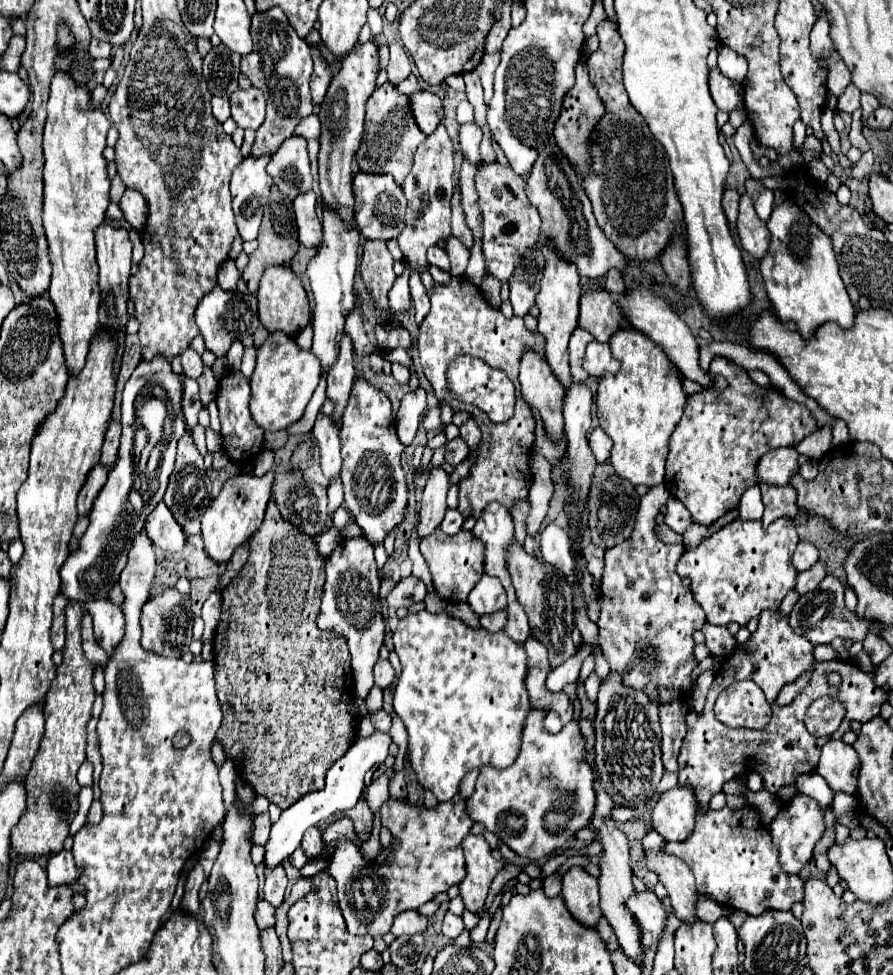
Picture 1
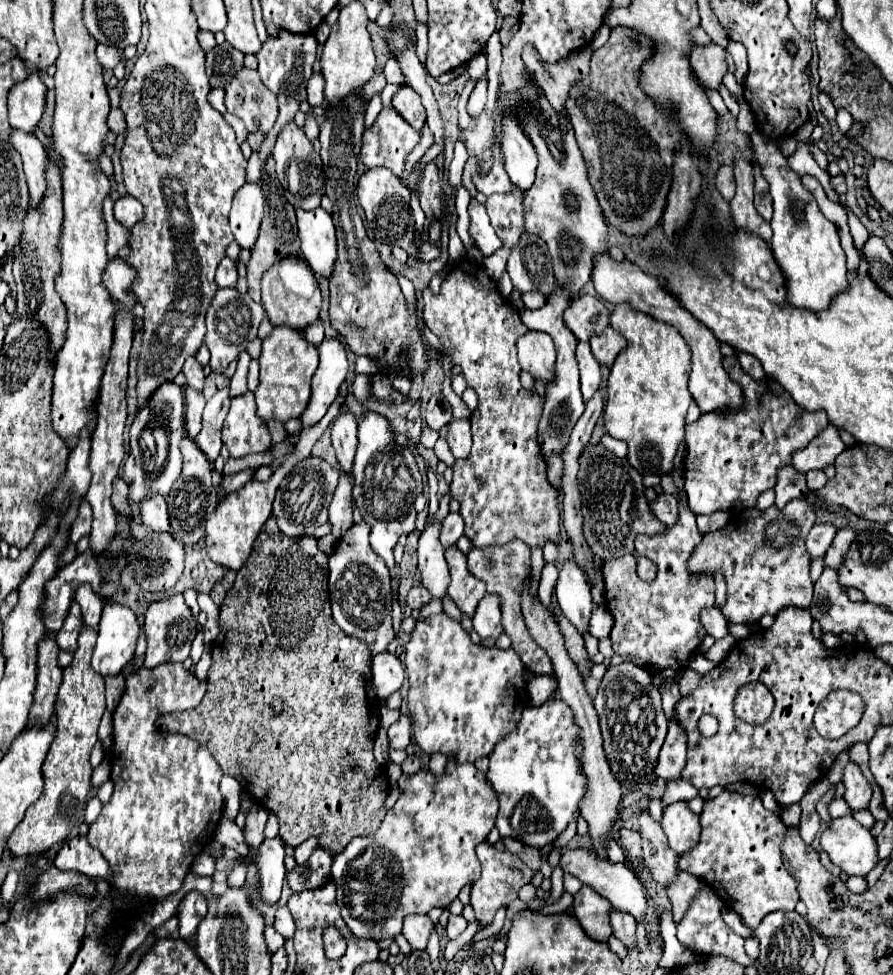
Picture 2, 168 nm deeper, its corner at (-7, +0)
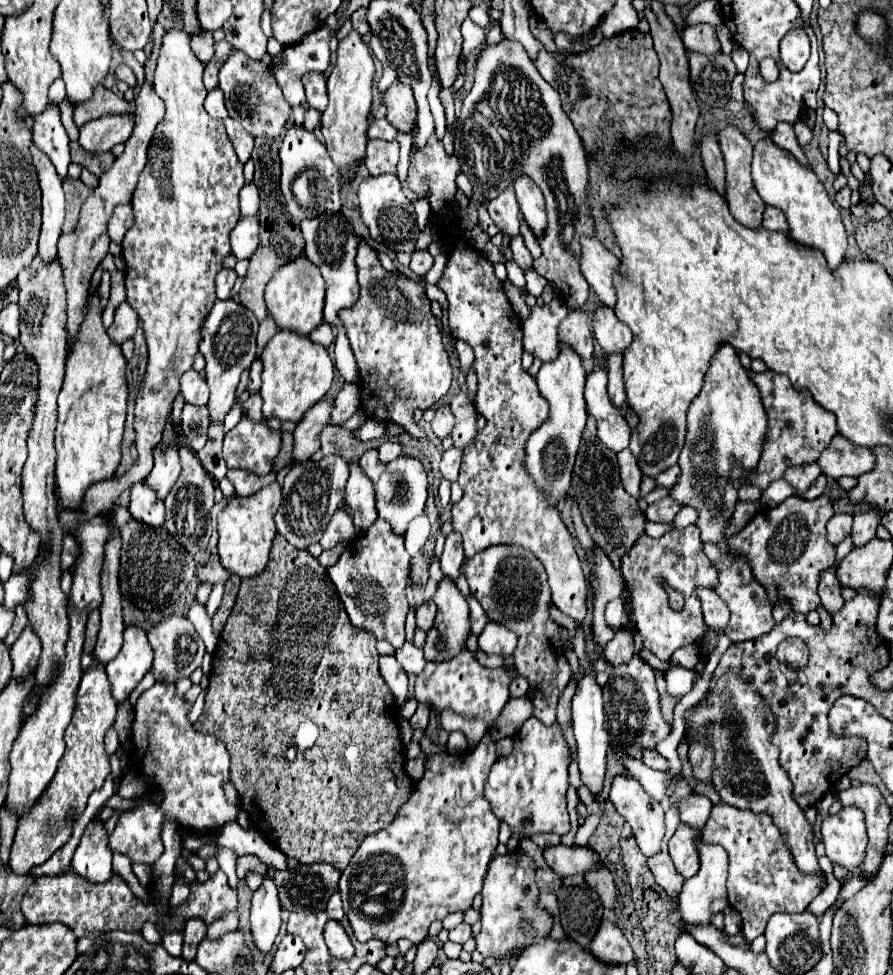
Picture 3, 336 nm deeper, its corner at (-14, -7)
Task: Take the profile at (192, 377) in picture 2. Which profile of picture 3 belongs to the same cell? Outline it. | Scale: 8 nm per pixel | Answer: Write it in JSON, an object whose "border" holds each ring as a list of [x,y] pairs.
{"border":[[[188,370],[180,378],[180,388],[182,388],[182,396],[184,396],[186,404],[206,406],[206,402],[208,402],[208,384],[196,370]]]}

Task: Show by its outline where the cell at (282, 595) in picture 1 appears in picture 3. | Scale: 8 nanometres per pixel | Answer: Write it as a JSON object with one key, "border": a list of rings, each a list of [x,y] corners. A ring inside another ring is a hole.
{"border":[[[276,536],[272,542],[270,562],[266,570],[260,576],[242,580],[234,610],[220,634],[220,642],[212,658],[212,672],[206,690],[204,712],[194,724],[194,730],[214,734],[218,740],[226,744],[230,754],[230,782],[240,794],[240,808],[248,814],[248,820],[256,830],[264,832],[284,856],[296,858],[300,864],[328,862],[334,868],[344,870],[350,858],[354,856],[354,852],[358,850],[362,838],[366,838],[370,832],[386,828],[394,820],[400,806],[416,790],[416,784],[410,780],[410,776],[404,770],[406,752],[398,736],[398,704],[394,702],[388,684],[378,672],[380,654],[376,650],[376,636],[372,636],[374,632],[360,630],[350,624],[338,592],[334,584],[328,580],[326,568],[320,566],[318,562],[308,562],[304,554],[306,554],[304,550],[298,550],[290,546],[282,536]],[[304,722],[312,722],[316,732],[310,730],[310,734],[306,734],[308,730],[304,730]]]}

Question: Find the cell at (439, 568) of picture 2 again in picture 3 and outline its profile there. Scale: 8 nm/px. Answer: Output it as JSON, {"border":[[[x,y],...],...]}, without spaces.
{"border":[[[452,580],[440,582],[434,602],[438,606],[436,622],[428,632],[424,644],[426,660],[452,660],[466,648],[466,638],[470,636],[470,614],[466,598],[460,594]]]}

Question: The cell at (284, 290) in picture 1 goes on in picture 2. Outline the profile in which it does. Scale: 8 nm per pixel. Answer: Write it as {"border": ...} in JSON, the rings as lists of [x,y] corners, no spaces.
{"border":[[[273,265],[263,275],[261,295],[263,295],[263,307],[267,311],[267,317],[275,327],[289,325],[291,329],[305,331],[309,325],[313,325],[319,319],[321,291],[315,289],[311,297],[297,297],[289,293],[283,287],[277,265]]]}

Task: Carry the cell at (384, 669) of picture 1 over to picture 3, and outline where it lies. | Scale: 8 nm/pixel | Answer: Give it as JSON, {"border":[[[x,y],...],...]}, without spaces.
{"border":[[[380,656],[380,674],[390,686],[396,702],[402,706],[406,702],[408,678],[406,678],[406,672],[400,668],[398,660],[394,656]]]}

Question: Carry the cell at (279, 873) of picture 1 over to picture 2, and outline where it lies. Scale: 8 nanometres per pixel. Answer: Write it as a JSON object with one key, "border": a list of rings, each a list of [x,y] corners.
{"border":[[[279,907],[277,909],[277,915],[275,915],[275,929],[285,937],[285,939],[289,939],[289,937],[293,937],[293,933],[295,933],[295,923],[293,923],[293,917],[291,917],[291,913],[289,913],[289,909],[287,907]]]}

